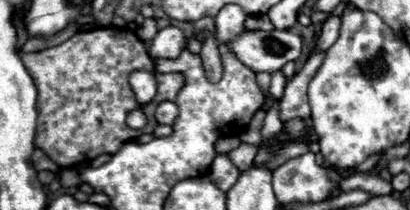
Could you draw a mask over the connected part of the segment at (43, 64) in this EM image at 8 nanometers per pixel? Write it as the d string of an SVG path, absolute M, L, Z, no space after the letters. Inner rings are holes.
M98 27L92 31L78 31L58 47L36 53L24 53L20 49L18 55L38 89L38 131L34 143L62 169L76 167L80 161L94 159L102 153L114 155L126 141L132 141L142 133L152 133L156 127L156 107L162 101L176 101L176 95L184 85L184 77L180 73L158 73L144 43L128 29ZM122 47L134 49L130 57L118 57L118 49ZM132 71L154 73L158 81L158 93L144 111L148 125L140 131L126 125L126 115L138 107L136 95L128 83L128 75ZM90 133L98 135L88 139Z

